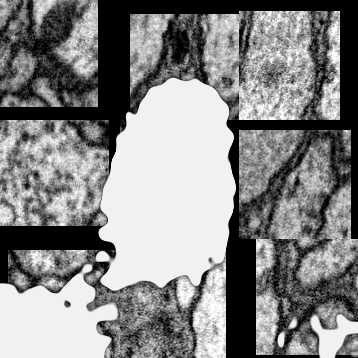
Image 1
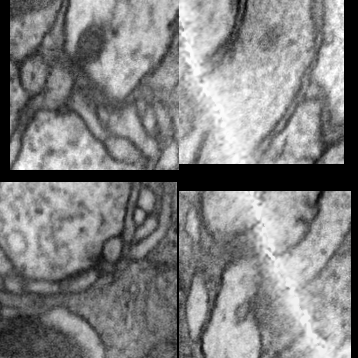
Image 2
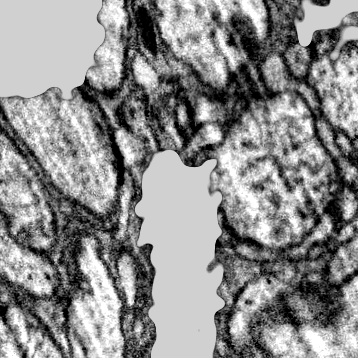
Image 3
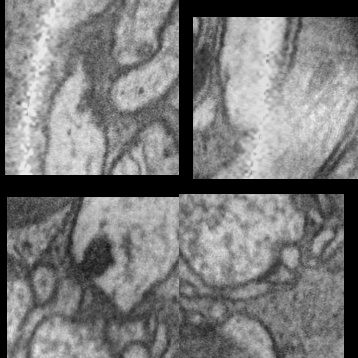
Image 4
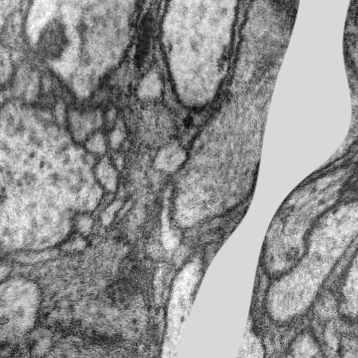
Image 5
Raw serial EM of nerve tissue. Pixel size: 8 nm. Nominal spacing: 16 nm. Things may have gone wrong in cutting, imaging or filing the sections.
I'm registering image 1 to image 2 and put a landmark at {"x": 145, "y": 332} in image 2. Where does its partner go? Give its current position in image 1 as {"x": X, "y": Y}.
{"x": 131, "y": 319}

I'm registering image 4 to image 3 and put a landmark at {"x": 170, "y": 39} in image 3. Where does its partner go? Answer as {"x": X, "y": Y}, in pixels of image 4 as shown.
{"x": 171, "y": 257}

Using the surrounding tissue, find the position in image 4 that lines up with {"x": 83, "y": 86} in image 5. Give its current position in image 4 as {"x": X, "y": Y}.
{"x": 125, "y": 301}

